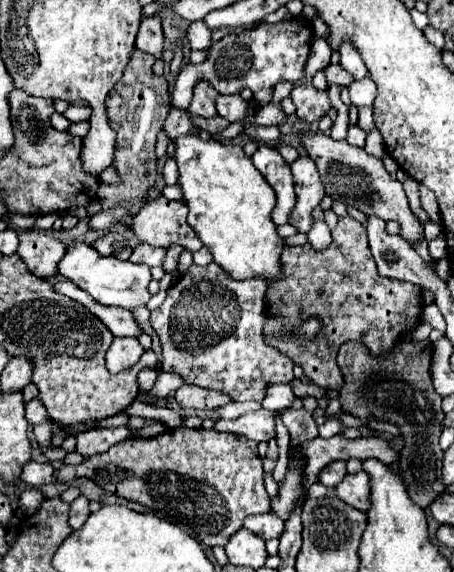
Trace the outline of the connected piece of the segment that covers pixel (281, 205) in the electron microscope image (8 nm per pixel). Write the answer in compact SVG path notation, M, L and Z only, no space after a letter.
M266 144L258 146L256 154L252 156L252 162L276 192L278 202L272 212L274 224L278 224L278 226L288 224L290 212L294 210L294 204L296 204L290 166L284 162L284 158L280 156L280 152L274 146L266 146Z

